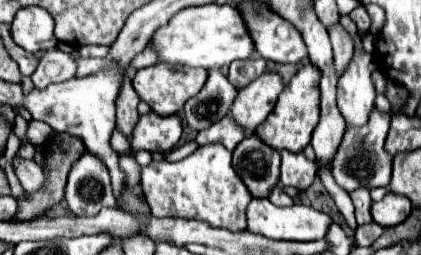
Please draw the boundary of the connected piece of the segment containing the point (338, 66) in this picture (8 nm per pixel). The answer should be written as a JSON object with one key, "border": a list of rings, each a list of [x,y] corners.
{"border":[[[336,25],[336,27],[330,29],[330,41],[332,41],[332,49],[334,49],[336,77],[340,77],[348,69],[348,65],[354,57],[354,45],[352,45],[352,39],[344,31],[342,25]]]}

